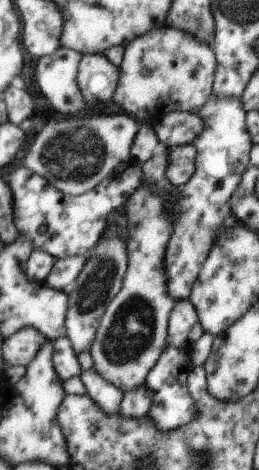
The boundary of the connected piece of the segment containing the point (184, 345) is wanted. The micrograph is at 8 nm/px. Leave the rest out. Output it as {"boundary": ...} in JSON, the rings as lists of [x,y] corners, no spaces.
{"boundary":[[[188,299],[176,301],[176,305],[170,313],[170,319],[168,319],[166,345],[174,347],[174,349],[184,349],[186,353],[190,353],[194,343],[202,335],[204,335],[204,329],[202,329],[202,323],[198,319],[194,305]]]}

